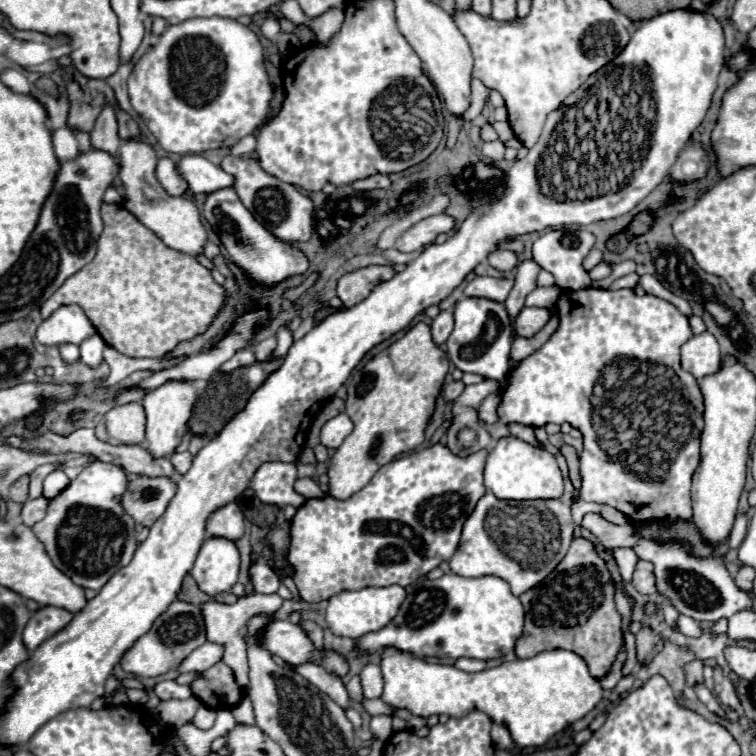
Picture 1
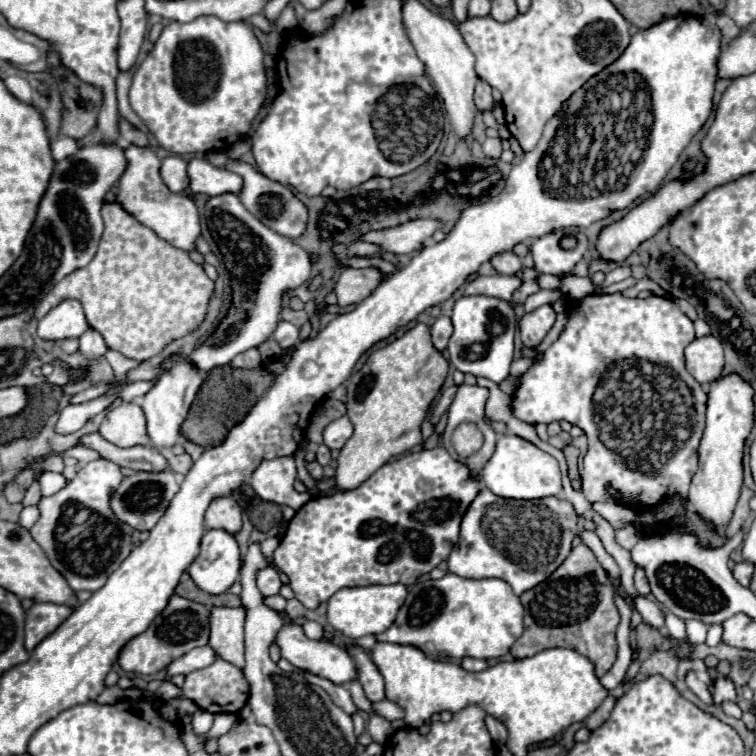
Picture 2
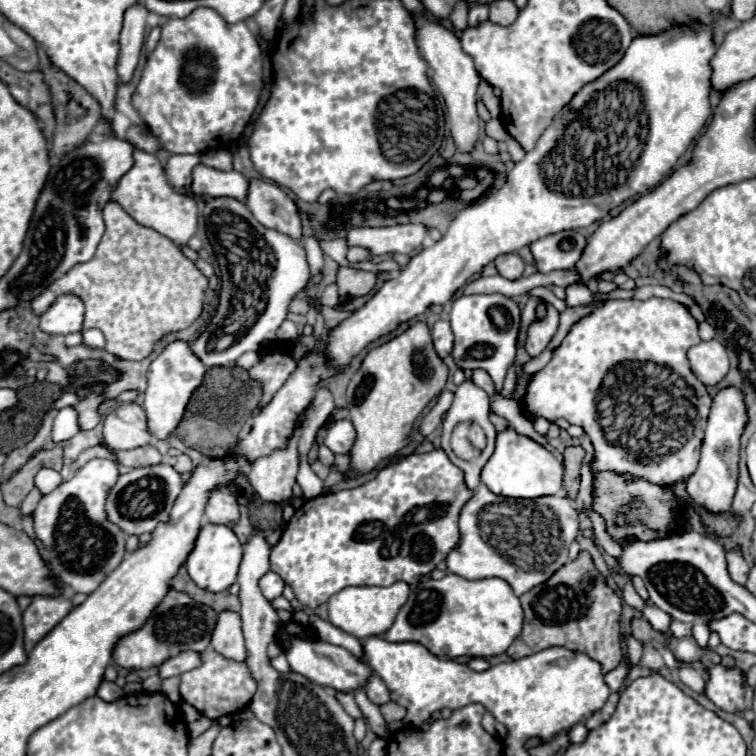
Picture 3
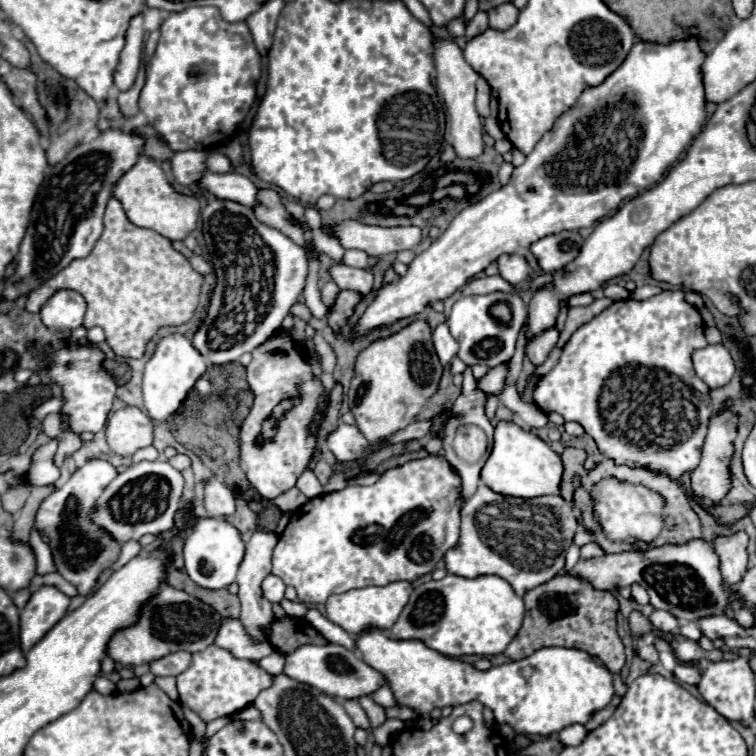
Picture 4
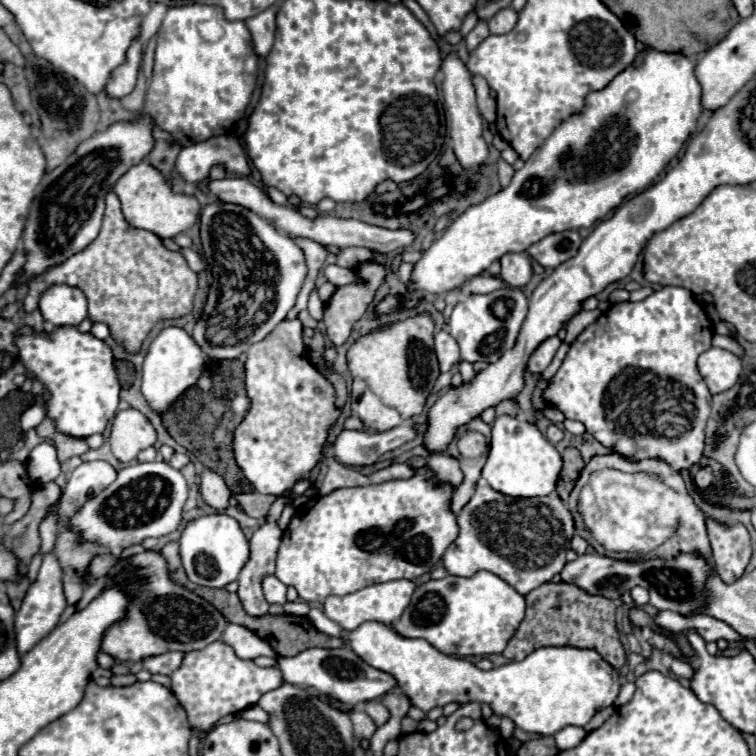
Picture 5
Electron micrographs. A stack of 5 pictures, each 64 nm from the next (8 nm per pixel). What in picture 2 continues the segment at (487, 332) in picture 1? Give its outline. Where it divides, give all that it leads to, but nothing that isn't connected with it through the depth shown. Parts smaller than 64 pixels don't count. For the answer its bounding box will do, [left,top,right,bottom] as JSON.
[448,296,518,384]

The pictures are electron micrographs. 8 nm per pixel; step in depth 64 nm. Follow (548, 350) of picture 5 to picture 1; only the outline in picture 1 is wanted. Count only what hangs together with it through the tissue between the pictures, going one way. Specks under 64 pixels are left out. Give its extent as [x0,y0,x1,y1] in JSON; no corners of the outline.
[516,308,548,336]

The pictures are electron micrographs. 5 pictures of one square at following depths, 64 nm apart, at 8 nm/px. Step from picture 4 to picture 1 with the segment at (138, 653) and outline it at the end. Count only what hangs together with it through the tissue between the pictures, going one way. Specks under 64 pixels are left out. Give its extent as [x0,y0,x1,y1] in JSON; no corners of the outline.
[120,600,206,676]

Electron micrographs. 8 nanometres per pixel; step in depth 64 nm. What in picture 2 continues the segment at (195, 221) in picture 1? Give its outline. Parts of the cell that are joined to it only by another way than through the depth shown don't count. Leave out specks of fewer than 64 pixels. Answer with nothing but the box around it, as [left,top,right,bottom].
[116,146,200,252]

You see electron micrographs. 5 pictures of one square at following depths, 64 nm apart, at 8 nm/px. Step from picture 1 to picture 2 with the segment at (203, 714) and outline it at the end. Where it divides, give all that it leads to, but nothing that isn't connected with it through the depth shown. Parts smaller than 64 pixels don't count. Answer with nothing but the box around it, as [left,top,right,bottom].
[192,708,214,734]

